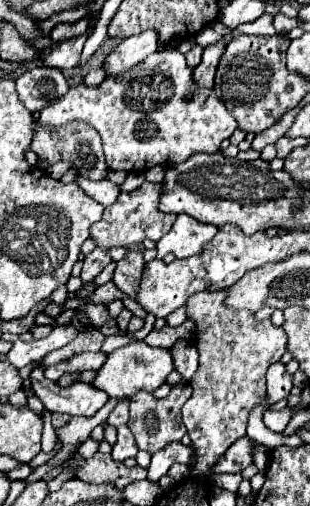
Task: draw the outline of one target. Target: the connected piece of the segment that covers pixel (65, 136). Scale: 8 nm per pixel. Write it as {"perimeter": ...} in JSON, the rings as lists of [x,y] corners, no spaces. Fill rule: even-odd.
{"perimeter":[[[34,121],[34,137],[30,143],[30,149],[34,153],[38,153],[38,159],[46,165],[58,163],[58,161],[68,161],[74,167],[78,167],[80,175],[90,179],[90,181],[100,181],[106,177],[108,169],[104,163],[104,153],[102,153],[102,143],[100,143],[100,135],[94,127],[80,123],[80,121],[72,121],[60,127],[46,127],[38,121]]]}

